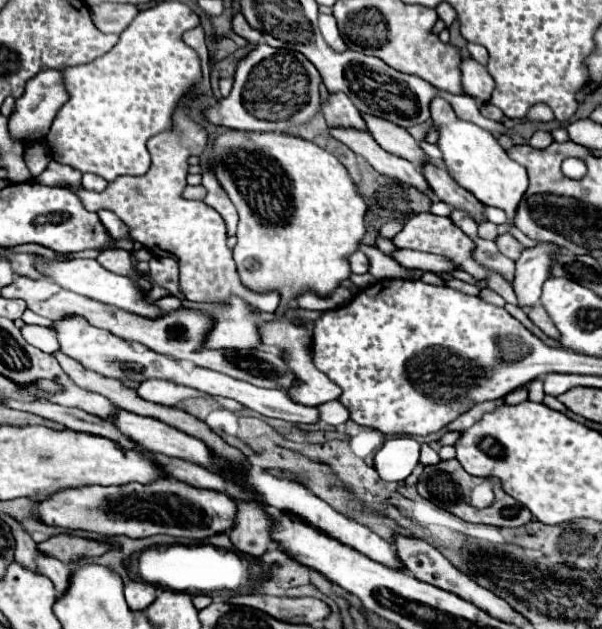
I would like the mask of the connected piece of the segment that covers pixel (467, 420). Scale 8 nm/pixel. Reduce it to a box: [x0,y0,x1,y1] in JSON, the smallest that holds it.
[446,398,504,432]

